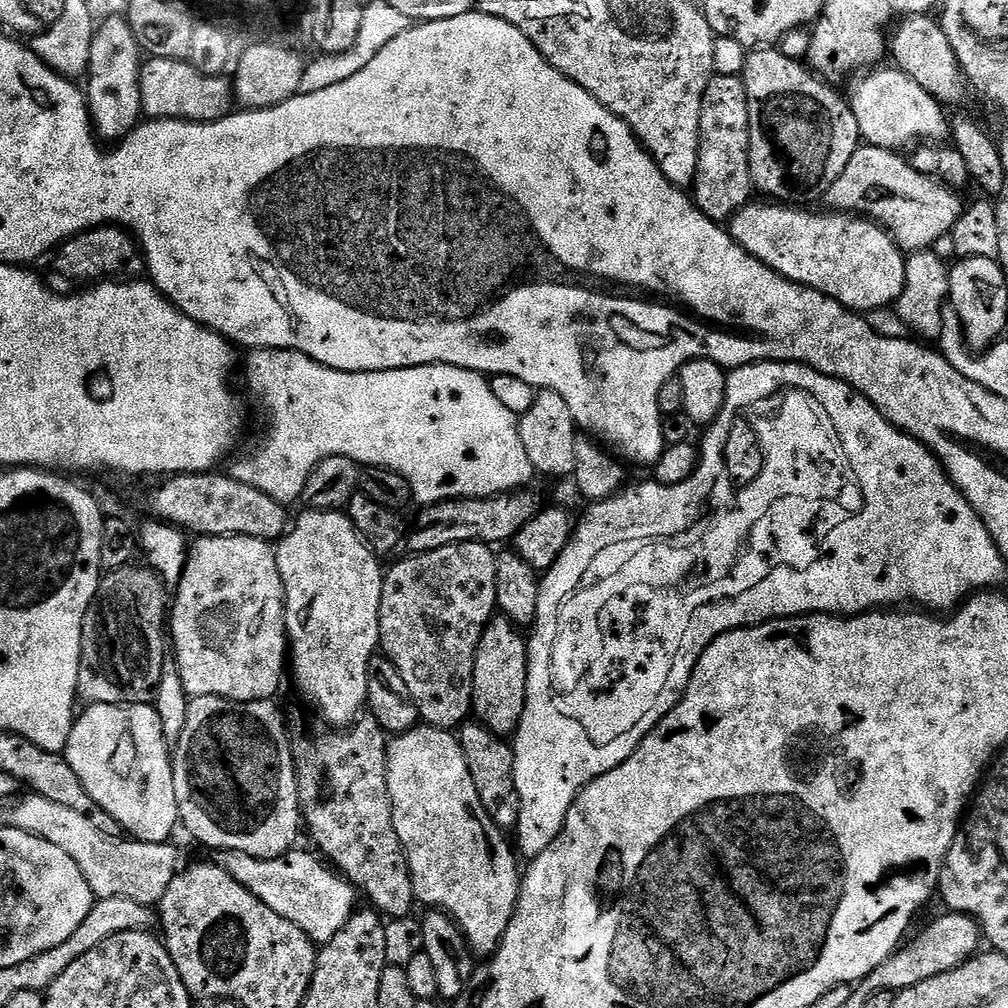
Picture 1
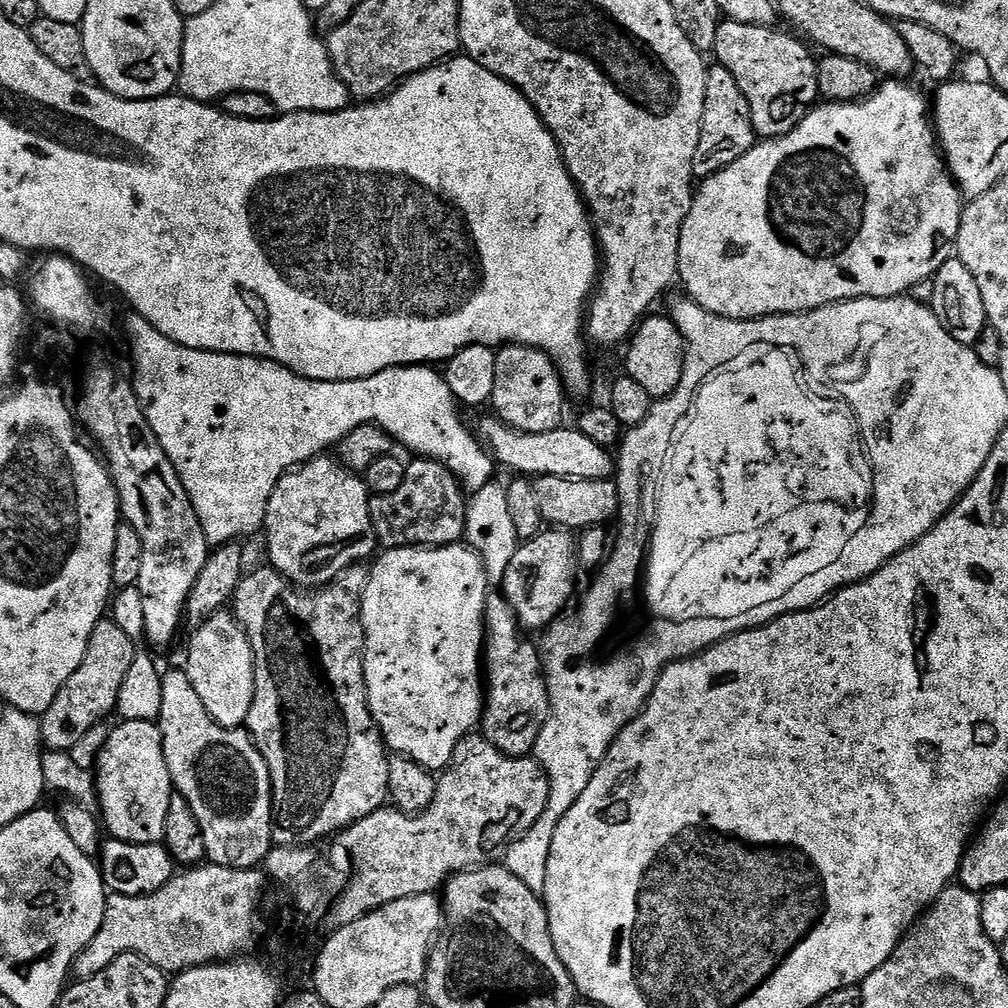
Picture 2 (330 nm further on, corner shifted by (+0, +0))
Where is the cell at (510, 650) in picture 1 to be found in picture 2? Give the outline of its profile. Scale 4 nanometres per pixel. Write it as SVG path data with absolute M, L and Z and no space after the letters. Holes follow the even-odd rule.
M552 526L519 545L506 568L502 591L520 619L521 628L547 629L565 611L563 608L567 606L568 599L576 592L576 570L578 540L571 531Z

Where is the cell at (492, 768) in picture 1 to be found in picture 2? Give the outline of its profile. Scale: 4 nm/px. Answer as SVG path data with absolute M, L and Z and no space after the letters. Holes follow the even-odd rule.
M489 591L484 607L482 668L486 673L486 695L482 713L482 735L507 756L529 755L536 747L538 734L542 734L542 726L548 720L548 681L544 678L544 664L540 661L540 649L524 636L527 636L525 629L521 628L520 619L514 614L503 591Z

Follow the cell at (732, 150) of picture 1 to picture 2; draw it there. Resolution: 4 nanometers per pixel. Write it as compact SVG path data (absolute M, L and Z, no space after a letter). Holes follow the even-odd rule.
M713 63L706 78L706 106L702 114L698 150L694 150L694 177L713 176L726 166L738 162L738 158L742 158L742 154L749 152L757 142L746 94L738 90L738 82L734 82L734 74L730 74L730 70L726 70L721 64Z

